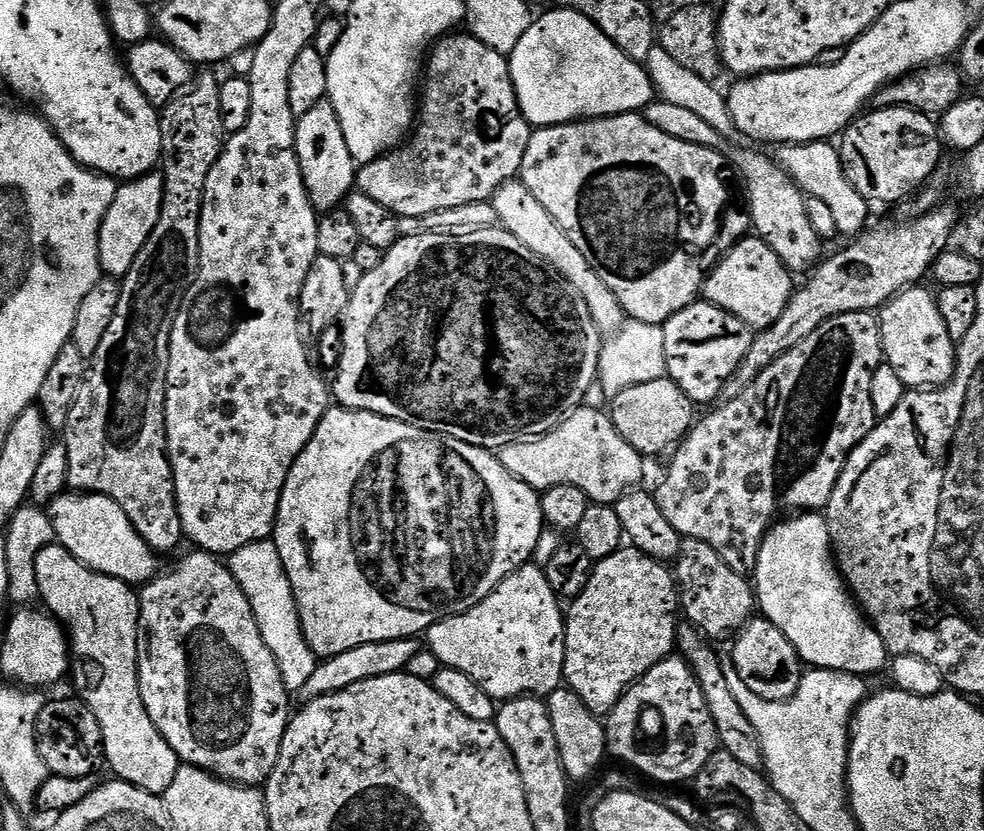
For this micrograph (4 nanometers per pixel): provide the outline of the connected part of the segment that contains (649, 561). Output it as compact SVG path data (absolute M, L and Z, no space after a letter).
M625 546L619 552L615 552L610 558L595 561L592 573L590 574L590 582L586 582L586 590L582 590L582 594L578 594L569 604L572 605L567 605L564 622L563 683L571 688L574 694L578 694L578 698L582 698L582 702L586 702L586 706L594 715L604 718L607 717L609 712L614 710L614 706L627 694L633 684L638 683L651 668L658 666L658 662L668 659L669 656L677 651L676 630L678 619L676 620L676 615L679 617L682 612L678 581L670 571L667 563L650 558L646 554L639 552L637 548Z

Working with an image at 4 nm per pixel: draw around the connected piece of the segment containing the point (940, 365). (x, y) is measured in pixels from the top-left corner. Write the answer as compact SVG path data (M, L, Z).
M924 286L905 288L879 309L878 319L884 360L898 370L905 389L931 390L952 381L957 345L946 330L946 322L942 322L933 293L928 293Z

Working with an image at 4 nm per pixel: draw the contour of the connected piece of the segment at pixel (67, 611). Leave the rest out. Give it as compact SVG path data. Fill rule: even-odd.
M53 542L50 546L46 546L42 550L42 554L38 554L38 562L34 562L34 574L38 578L38 590L40 591L38 600L51 615L60 621L61 625L70 633L70 681L76 687L75 695L88 705L88 709L94 714L94 718L98 718L98 726L104 735L104 760L113 768L115 775L121 780L128 781L129 784L138 786L147 792L162 794L170 786L170 782L174 782L174 774L180 769L181 761L174 754L174 750L170 750L170 746L166 742L166 738L162 738L162 734L158 734L158 730L154 726L154 722L150 722L150 714L146 714L146 706L142 702L142 694L140 693L140 659L138 658L138 630L140 629L140 598L137 589L125 581L118 578L110 578L101 572L90 570L78 558L74 558L74 554L70 554L70 550L66 550L58 542Z

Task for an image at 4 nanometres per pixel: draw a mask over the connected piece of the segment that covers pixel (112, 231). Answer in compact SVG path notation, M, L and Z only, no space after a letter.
M156 170L117 187L114 202L110 202L110 210L106 210L106 218L102 218L98 234L100 271L105 277L122 278L128 273L130 266L134 266L134 258L138 258L142 246L146 246L146 238L150 238L150 234L154 234L154 226L158 226L163 197L164 178Z

